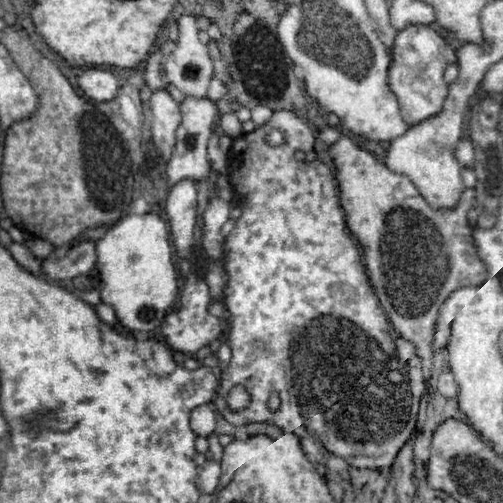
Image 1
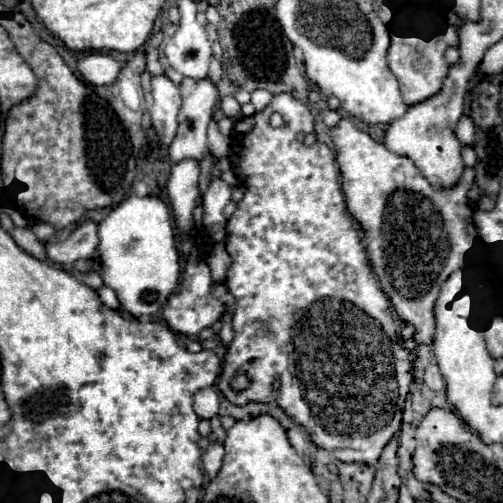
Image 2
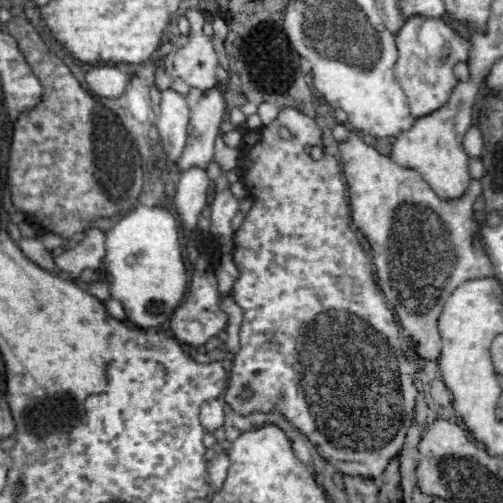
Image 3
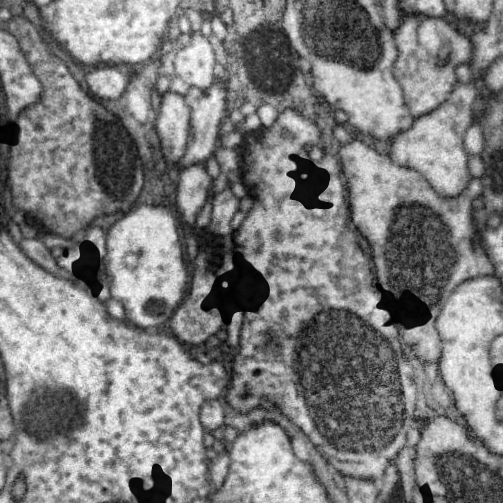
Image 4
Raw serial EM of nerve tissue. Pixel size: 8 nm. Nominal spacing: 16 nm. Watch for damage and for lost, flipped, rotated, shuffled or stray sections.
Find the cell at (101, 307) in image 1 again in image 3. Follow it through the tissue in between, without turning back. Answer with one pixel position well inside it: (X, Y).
(115, 309)

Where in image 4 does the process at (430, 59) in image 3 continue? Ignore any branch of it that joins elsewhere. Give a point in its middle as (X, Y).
(426, 86)

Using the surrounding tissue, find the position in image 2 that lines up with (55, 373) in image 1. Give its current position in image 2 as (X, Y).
(57, 356)

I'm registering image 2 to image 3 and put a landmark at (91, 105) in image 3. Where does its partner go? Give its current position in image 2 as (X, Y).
(83, 94)

